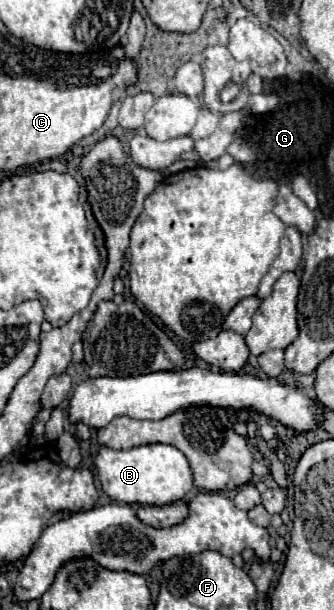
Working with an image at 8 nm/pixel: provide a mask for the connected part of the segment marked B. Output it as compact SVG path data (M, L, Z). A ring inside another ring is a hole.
M146 444L128 450L114 450L102 446L94 462L98 468L102 490L110 498L124 504L164 506L182 500L194 488L192 470L186 456L170 444Z

